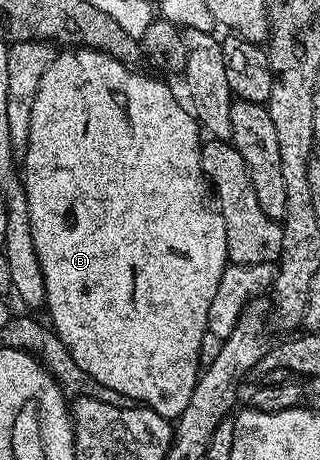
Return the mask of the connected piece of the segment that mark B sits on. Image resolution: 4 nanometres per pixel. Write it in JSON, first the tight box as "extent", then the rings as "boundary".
{"extent":[22,48,229,421],"boundary":[[[64,48],[57,53],[56,59],[49,64],[46,72],[42,72],[42,84],[38,84],[38,96],[34,96],[34,109],[30,112],[30,136],[28,137],[28,147],[22,155],[22,181],[24,183],[24,195],[30,208],[30,224],[32,225],[32,235],[34,236],[34,248],[38,252],[38,264],[42,268],[42,276],[46,284],[46,296],[44,297],[44,306],[48,314],[52,317],[50,326],[55,334],[61,338],[62,344],[69,349],[75,363],[88,372],[94,380],[104,384],[108,388],[114,388],[122,396],[131,399],[133,403],[149,406],[151,410],[156,411],[168,421],[177,419],[177,411],[181,410],[186,404],[190,404],[190,396],[194,396],[196,379],[202,373],[202,363],[200,361],[200,349],[202,348],[202,336],[208,333],[208,324],[210,321],[210,308],[214,301],[214,292],[218,292],[218,280],[222,280],[224,267],[229,265],[228,249],[226,248],[226,224],[219,209],[208,207],[208,198],[210,202],[210,190],[206,185],[206,179],[202,168],[200,167],[200,147],[202,145],[201,127],[198,125],[191,109],[186,108],[185,103],[176,99],[176,94],[159,77],[151,78],[148,74],[139,74],[136,68],[131,65],[119,62],[116,58],[111,58],[109,54],[103,54],[97,50],[86,50],[83,48]]]}

